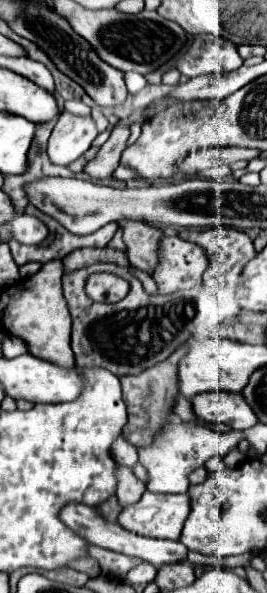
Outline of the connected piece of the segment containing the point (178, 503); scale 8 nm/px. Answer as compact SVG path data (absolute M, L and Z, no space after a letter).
M144 492L136 504L126 506L120 512L118 522L124 524L124 528L134 534L178 540L182 524L188 518L188 512L190 512L188 494Z

